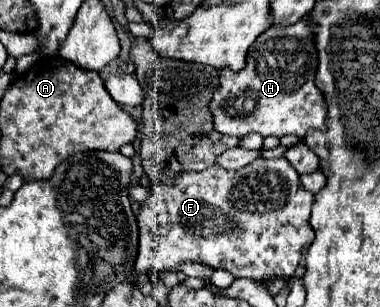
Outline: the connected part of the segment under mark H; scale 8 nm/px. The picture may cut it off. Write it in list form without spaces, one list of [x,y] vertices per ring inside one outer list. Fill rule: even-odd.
[[[305,18],[287,28],[267,28],[251,44],[247,64],[241,72],[221,70],[219,86],[209,102],[215,130],[237,138],[249,132],[277,138],[297,134],[303,138],[311,128],[325,128],[325,98],[313,84],[315,70],[317,50],[313,44],[313,26]]]

